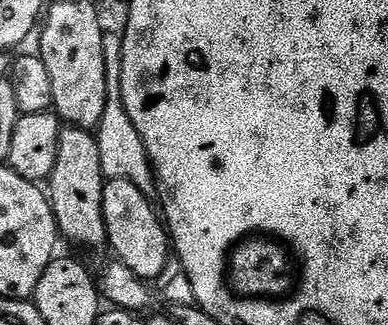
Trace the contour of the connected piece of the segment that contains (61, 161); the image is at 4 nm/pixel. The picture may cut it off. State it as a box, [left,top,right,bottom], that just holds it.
[48,125,106,250]

